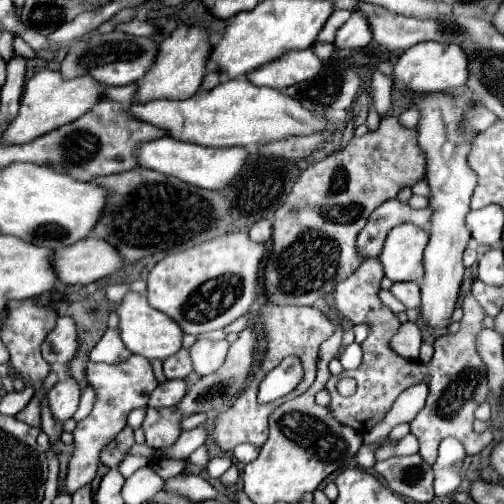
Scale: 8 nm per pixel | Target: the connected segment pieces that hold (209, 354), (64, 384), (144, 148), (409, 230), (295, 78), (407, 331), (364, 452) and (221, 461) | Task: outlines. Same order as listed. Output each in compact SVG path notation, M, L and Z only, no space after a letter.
M198 340L198 342L194 342L188 350L190 358L192 358L194 372L198 376L216 372L216 368L222 366L228 348L230 348L230 344L226 340Z
M68 376L62 382L56 382L54 388L48 392L48 400L50 400L50 410L56 420L60 422L70 420L74 412L78 410L78 402L80 402L78 382L72 376Z
M160 138L152 142L144 142L138 150L138 162L140 166L146 166L150 170L156 170L160 174L168 174L174 178L180 178L182 182L188 182L192 186L208 188L208 190L222 190L226 188L244 168L248 158L248 150L234 146L234 148L206 148L196 146L192 142L180 142L176 138Z
M404 222L394 227L386 238L384 250L380 254L380 262L384 264L384 272L392 282L404 282L404 280L414 280L418 282L424 276L424 268L422 268L422 252L426 248L429 241L429 234L420 226L414 226L410 222Z
M294 50L288 52L284 58L270 62L254 72L248 74L248 80L256 86L270 86L270 88L288 88L292 84L312 80L322 70L322 60L310 50Z
M404 322L396 336L392 338L392 350L408 360L418 360L418 350L422 344L422 332L414 322Z
M364 444L364 446L358 450L356 462L358 462L360 468L368 470L368 468L374 466L374 462L376 462L376 460L374 460L374 450L376 450L376 446L368 446L368 444Z
M220 455L211 459L206 467L209 476L214 479L220 478L232 465L232 460L227 455Z

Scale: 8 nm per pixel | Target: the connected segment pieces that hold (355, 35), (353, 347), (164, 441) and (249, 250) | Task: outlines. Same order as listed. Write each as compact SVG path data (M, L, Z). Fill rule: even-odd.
M352 12L350 20L336 32L334 46L338 50L356 50L356 48L368 46L370 40L372 40L372 34L370 34L368 20L364 18L362 12Z
M352 342L352 344L344 350L344 354L340 356L340 362L342 362L344 370L356 370L356 368L360 366L360 360L362 360L362 348L360 348L360 344L356 344L356 342Z
M146 408L146 418L142 422L146 444L154 450L172 446L182 434L180 422L182 422L182 414L176 408L164 408L164 410Z
M242 232L224 234L200 246L172 252L148 274L148 302L152 308L168 314L184 334L202 334L224 328L244 316L254 302L264 252L264 244L252 242L248 234Z

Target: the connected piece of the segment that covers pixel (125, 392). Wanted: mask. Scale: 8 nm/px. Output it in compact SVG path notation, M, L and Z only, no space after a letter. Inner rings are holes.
M132 354L128 360L118 364L88 362L86 380L96 392L96 402L88 418L78 422L74 430L74 452L64 482L68 492L76 492L78 488L94 480L100 464L100 452L104 450L104 446L112 442L112 438L116 438L116 434L126 426L126 418L134 408L146 408L150 392L158 386L158 380L152 372L152 364L146 358L140 358L140 354Z

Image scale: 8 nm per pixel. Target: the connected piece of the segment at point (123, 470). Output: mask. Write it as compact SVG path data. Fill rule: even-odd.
M128 456L128 458L118 466L118 470L120 470L120 474L122 474L124 478L128 478L128 476L132 476L136 470L144 468L148 462L150 462L150 458L146 458L146 456Z

